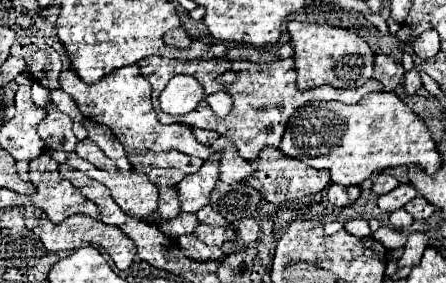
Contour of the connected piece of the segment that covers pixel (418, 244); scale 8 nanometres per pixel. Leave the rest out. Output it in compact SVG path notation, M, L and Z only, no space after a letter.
M411 233L405 247L403 247L403 257L397 261L399 267L413 267L421 261L421 255L425 247L429 245L429 237L425 233Z

